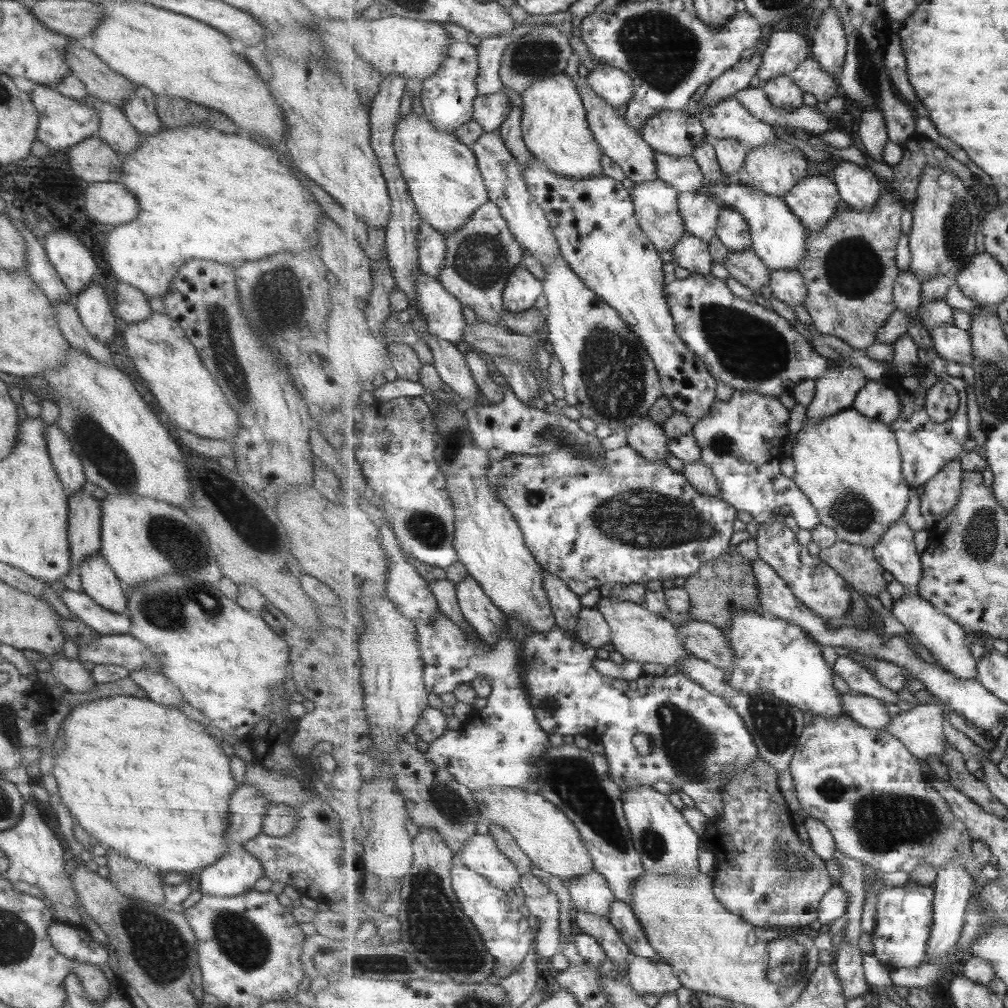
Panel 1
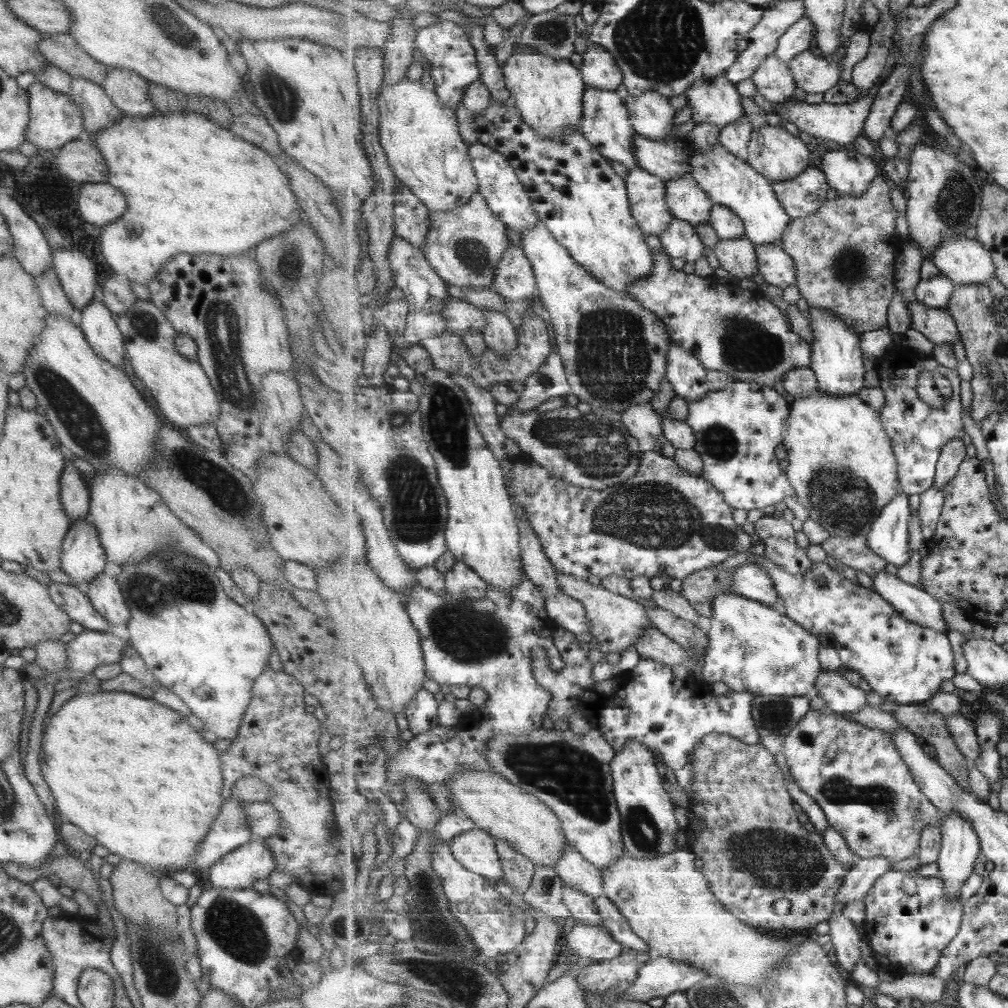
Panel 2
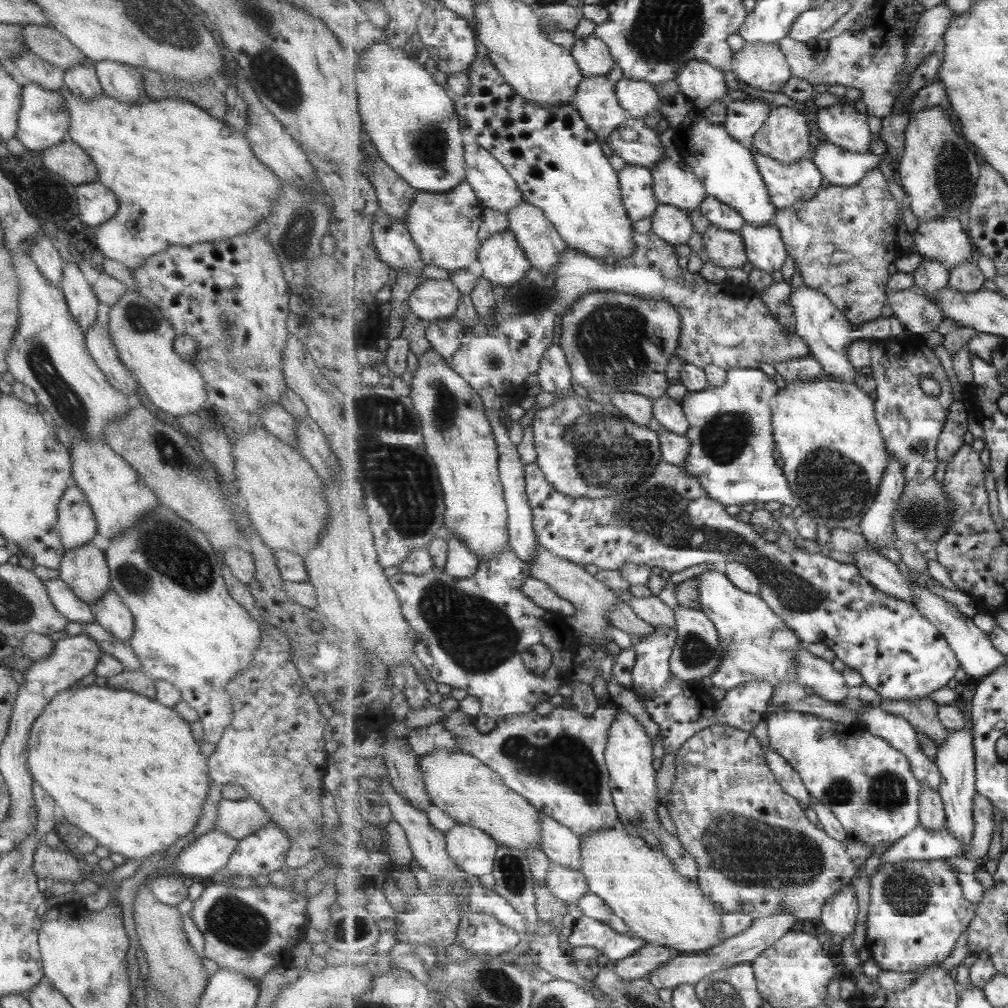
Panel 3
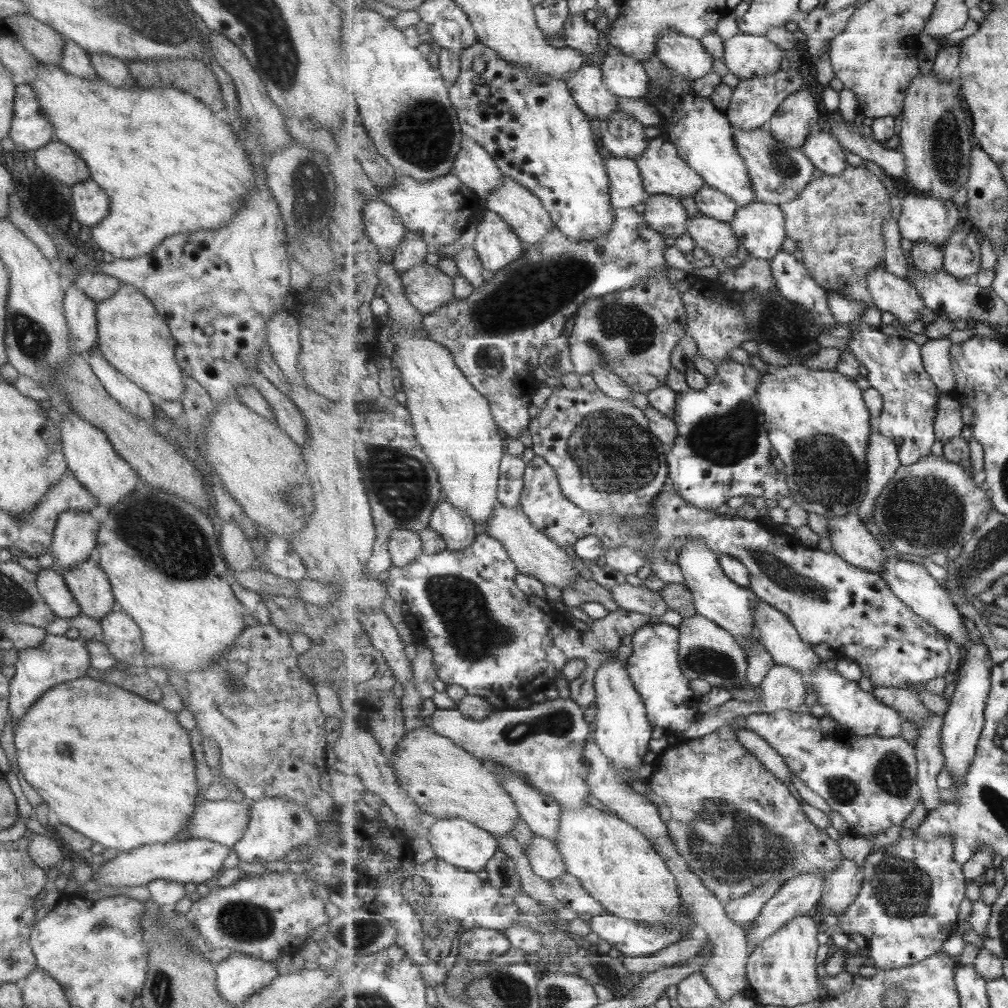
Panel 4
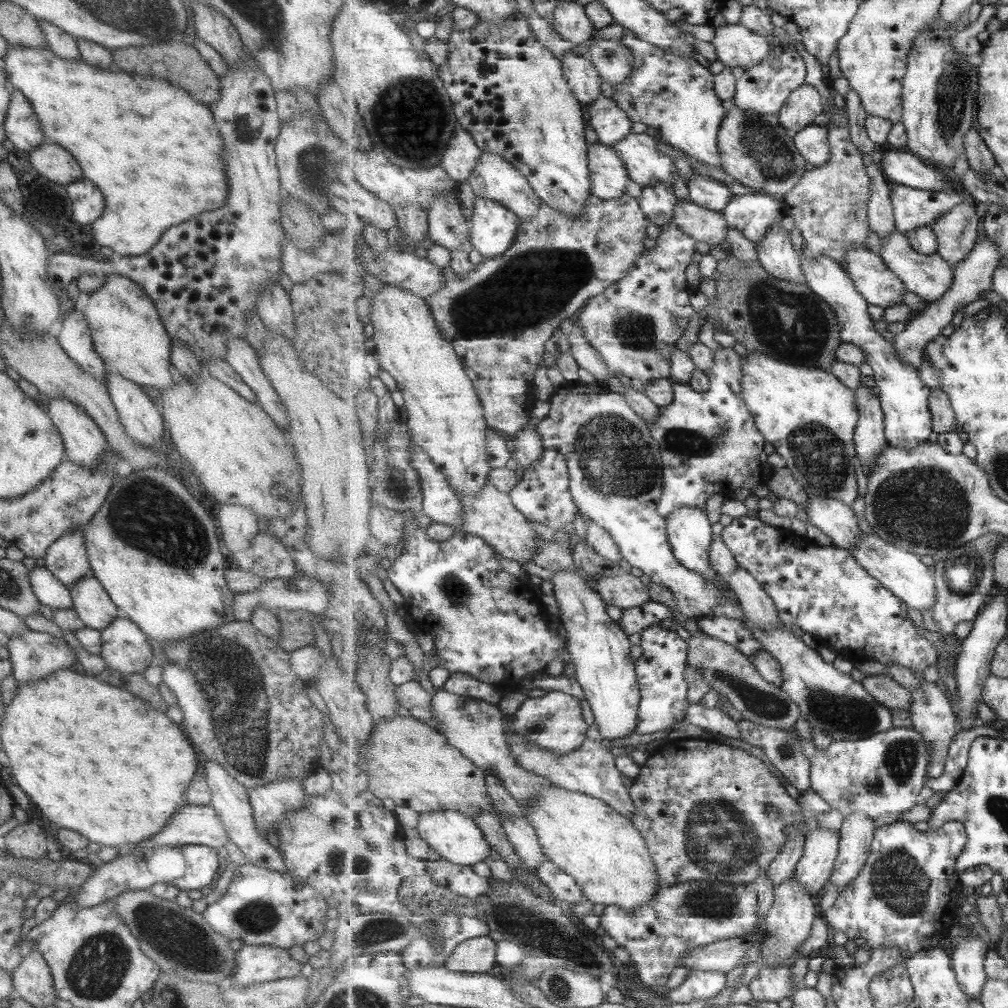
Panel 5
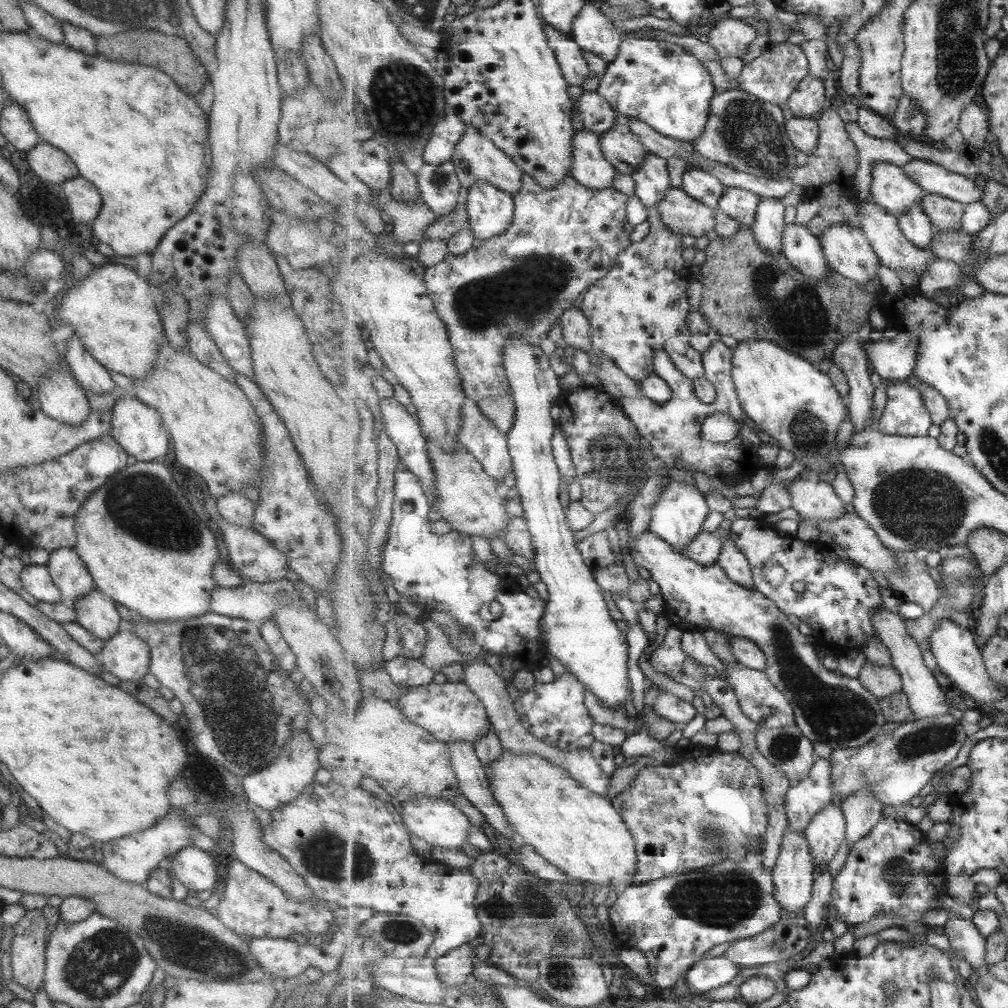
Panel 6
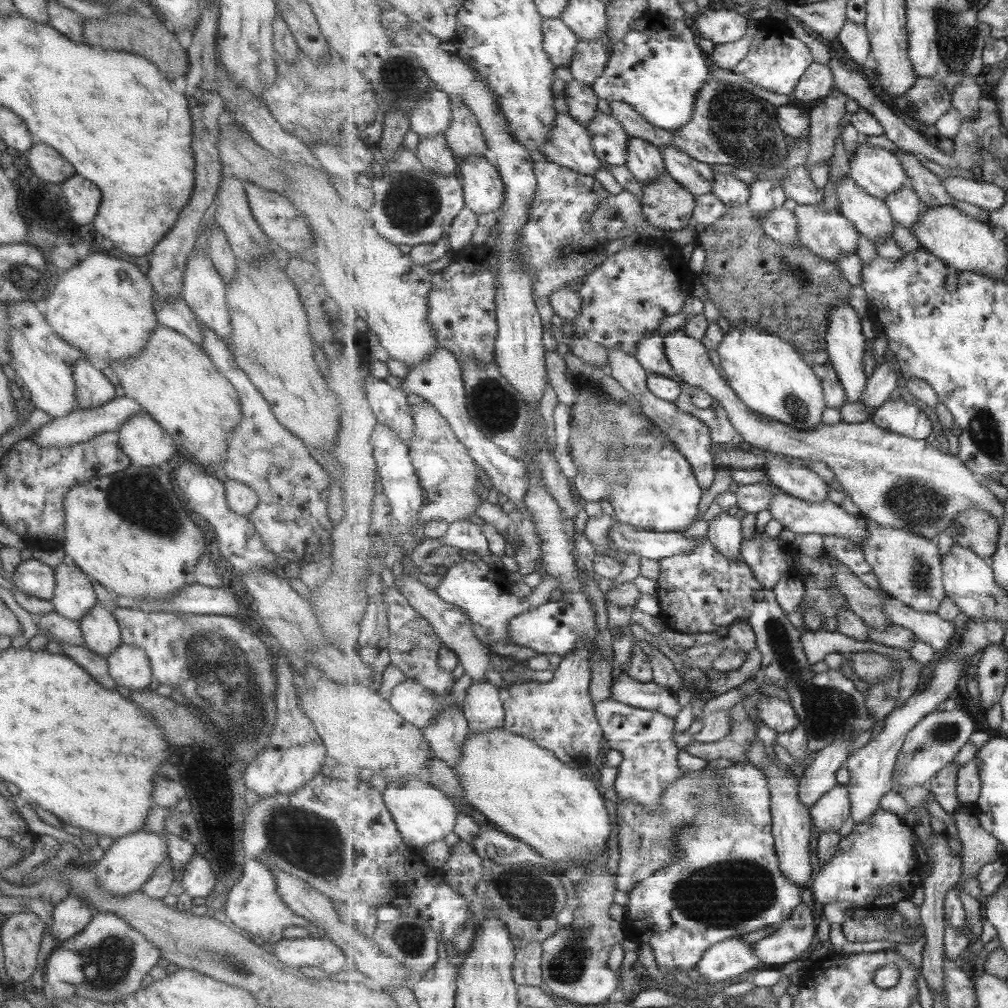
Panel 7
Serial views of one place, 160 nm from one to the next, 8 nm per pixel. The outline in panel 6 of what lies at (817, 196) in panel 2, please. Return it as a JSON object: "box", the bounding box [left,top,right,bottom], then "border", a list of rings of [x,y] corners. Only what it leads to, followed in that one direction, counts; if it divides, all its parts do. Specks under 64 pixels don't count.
{"box":[694,88,799,178],"border":[[[739,88],[717,90],[712,100],[712,112],[706,126],[705,134],[696,138],[694,149],[702,157],[722,162],[735,170],[765,178],[776,178],[791,175],[799,167],[797,150],[787,130],[788,113],[786,109],[771,102],[765,102],[755,95]]]}

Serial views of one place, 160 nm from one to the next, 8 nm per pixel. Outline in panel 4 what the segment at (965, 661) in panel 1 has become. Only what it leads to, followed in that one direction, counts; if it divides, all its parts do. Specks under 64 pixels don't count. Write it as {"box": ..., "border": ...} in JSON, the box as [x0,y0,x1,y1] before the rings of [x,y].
{"box":[828,510,887,574],"border":[[[856,510],[847,516],[828,519],[832,550],[853,566],[880,574],[886,565],[887,553],[865,528],[864,520],[858,512]]]}

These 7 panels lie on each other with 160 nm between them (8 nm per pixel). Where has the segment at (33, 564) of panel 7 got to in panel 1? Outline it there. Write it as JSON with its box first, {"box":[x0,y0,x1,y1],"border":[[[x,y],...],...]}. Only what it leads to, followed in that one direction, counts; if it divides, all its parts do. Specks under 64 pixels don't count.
{"box":[57,589,131,634],"border":[[[69,589],[57,592],[65,606],[84,625],[98,634],[127,634],[131,630],[131,619],[127,613],[114,613],[99,606],[81,591]]]}

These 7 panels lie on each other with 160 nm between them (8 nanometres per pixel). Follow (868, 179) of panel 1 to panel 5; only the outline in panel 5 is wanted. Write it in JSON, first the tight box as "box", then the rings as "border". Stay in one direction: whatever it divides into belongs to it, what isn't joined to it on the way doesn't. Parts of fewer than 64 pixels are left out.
{"box":[794,125,832,167],"border":[[[811,125],[794,136],[800,153],[815,167],[821,166],[832,159],[829,142],[828,126]]]}

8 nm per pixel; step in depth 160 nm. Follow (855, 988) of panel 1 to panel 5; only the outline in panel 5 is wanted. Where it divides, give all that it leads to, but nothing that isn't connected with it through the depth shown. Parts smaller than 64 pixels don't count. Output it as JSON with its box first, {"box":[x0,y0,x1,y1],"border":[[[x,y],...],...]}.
{"box":[830,814,876,892],"border":[[[850,814],[844,818],[839,830],[839,854],[830,880],[839,892],[845,891],[863,872],[872,853],[876,830],[873,819],[866,814]]]}

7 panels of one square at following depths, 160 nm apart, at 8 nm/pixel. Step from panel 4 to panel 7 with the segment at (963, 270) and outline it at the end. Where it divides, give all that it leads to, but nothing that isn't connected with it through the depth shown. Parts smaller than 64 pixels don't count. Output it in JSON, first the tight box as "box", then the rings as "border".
{"box":[895,150,953,207],"border":[[[898,150],[895,152],[903,163],[909,177],[909,185],[927,204],[927,207],[953,205],[953,197],[948,193],[944,181],[921,164],[918,155]]]}

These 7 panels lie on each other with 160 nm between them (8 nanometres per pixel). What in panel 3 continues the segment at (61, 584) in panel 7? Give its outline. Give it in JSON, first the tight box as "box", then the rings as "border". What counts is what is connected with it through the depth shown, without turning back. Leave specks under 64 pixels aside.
{"box":[57,480,96,548],"border":[[[69,480],[57,505],[59,542],[64,548],[83,546],[96,534],[96,522],[82,490]]]}

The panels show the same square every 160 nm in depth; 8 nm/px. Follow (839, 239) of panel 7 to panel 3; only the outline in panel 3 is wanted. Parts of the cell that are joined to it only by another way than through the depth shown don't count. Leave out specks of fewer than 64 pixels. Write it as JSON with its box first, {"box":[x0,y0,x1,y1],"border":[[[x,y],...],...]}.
{"box":[887,289,946,335],"border":[[[911,289],[888,292],[887,304],[893,307],[906,329],[915,335],[935,332],[945,322],[946,316],[939,305]]]}

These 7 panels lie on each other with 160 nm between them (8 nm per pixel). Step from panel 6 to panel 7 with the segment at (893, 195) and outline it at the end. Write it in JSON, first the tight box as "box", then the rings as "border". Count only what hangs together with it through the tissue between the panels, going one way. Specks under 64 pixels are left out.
{"box":[851,137,909,200],"border":[[[860,137],[852,160],[851,178],[881,200],[909,184],[909,177],[897,154],[880,146],[872,146]]]}

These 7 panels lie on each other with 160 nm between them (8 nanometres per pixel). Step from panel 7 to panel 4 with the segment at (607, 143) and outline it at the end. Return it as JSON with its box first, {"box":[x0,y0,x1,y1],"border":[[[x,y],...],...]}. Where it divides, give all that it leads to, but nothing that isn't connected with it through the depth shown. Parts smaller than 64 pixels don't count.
{"box":[636,133,706,199],"border":[[[663,133],[649,139],[649,142],[645,154],[636,158],[636,161],[644,178],[644,187],[650,196],[668,194],[683,199],[689,196],[693,197],[706,185],[706,180],[700,174],[697,174],[697,171],[693,170],[693,167],[689,166],[684,158],[681,158],[677,145],[670,141],[668,135]]]}

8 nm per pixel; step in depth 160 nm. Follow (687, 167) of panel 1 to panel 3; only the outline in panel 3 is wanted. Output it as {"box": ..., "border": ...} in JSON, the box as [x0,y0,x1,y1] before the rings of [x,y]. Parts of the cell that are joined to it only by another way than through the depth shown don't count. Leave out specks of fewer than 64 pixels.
{"box":[609,125,668,170],"border":[[[637,125],[634,128],[641,130],[637,140],[625,140],[623,129],[617,129],[609,142],[611,149],[628,165],[641,165],[653,170],[668,155],[666,146],[659,140],[660,135],[650,128],[642,129]]]}

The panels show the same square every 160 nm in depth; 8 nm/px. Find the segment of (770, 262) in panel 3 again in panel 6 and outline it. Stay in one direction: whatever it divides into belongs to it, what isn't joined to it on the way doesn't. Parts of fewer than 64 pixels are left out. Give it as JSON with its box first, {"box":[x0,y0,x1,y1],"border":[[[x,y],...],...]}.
{"box":[719,187,763,226],"border":[[[728,187],[719,206],[723,213],[737,219],[744,226],[751,226],[756,221],[757,207],[763,198],[742,188]]]}

